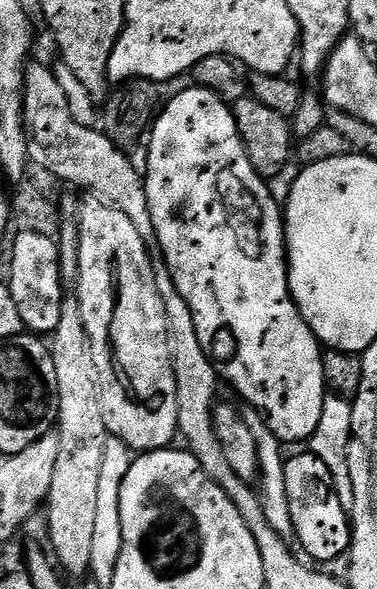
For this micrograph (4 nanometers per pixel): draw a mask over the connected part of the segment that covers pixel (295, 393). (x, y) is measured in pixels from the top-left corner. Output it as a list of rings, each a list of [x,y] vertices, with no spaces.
[[[196,86],[188,87],[178,96],[173,94],[168,97],[167,103],[158,111],[147,136],[149,161],[147,170],[143,173],[143,179],[147,202],[151,206],[151,222],[155,226],[157,235],[156,247],[161,247],[161,252],[165,255],[163,264],[169,270],[169,277],[175,282],[177,293],[187,302],[187,306],[191,306],[191,314],[195,318],[195,334],[199,334],[199,342],[212,360],[220,379],[224,383],[226,380],[246,400],[244,403],[248,407],[257,409],[265,417],[265,425],[276,434],[278,440],[286,445],[293,444],[296,440],[308,441],[309,437],[315,434],[315,426],[319,426],[319,418],[323,414],[323,402],[327,395],[321,361],[323,348],[317,335],[301,317],[297,303],[289,293],[289,265],[282,205],[277,204],[275,198],[271,198],[268,183],[257,173],[255,166],[251,166],[251,158],[247,158],[247,150],[241,141],[232,107],[219,99],[211,90]]]

